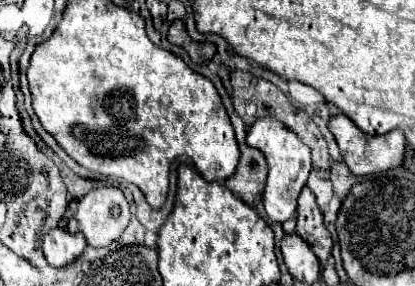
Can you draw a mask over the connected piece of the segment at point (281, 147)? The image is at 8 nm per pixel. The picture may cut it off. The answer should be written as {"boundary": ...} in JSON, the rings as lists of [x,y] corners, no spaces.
{"boundary":[[[271,118],[257,120],[255,126],[249,128],[245,142],[251,148],[261,150],[267,160],[269,172],[267,172],[265,190],[263,190],[263,206],[265,206],[267,216],[275,222],[285,222],[285,220],[293,218],[295,208],[297,208],[295,200],[311,172],[311,150],[305,144],[301,144],[301,140],[291,130],[283,128],[283,124],[279,124],[277,120],[271,120]]]}

